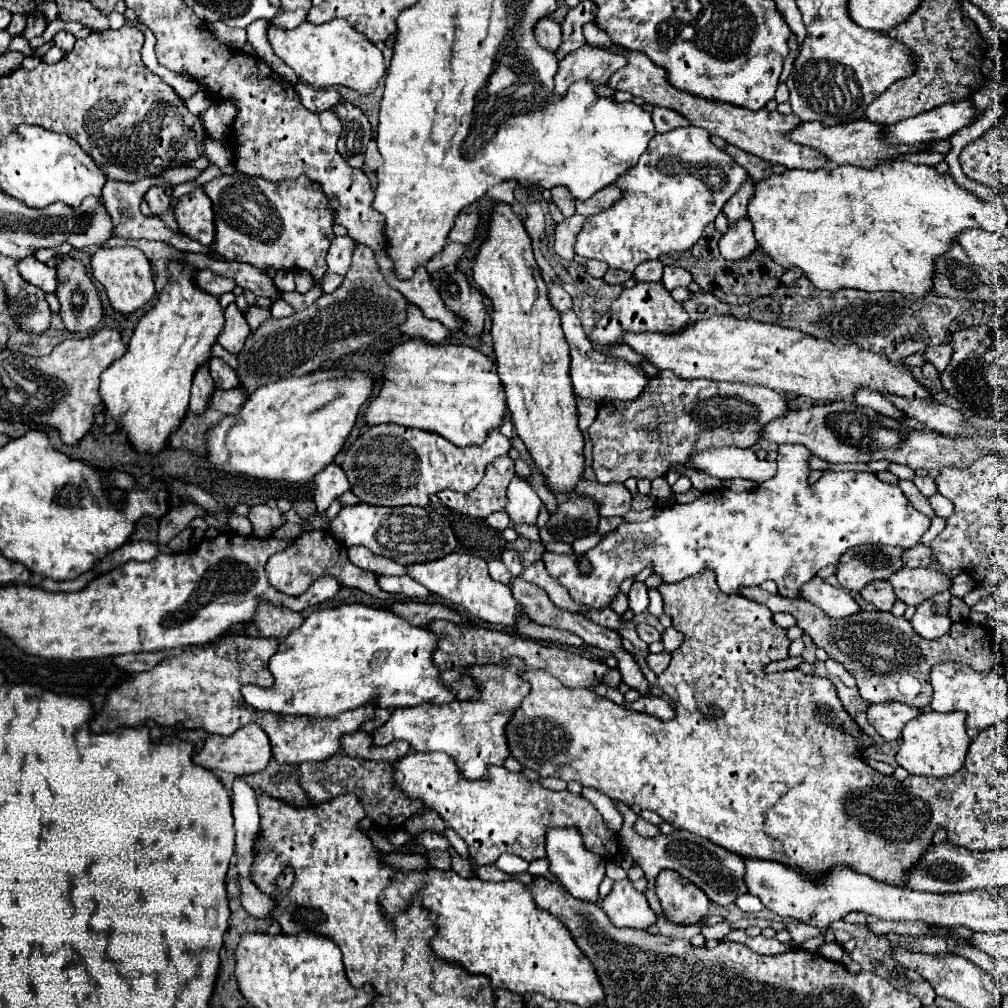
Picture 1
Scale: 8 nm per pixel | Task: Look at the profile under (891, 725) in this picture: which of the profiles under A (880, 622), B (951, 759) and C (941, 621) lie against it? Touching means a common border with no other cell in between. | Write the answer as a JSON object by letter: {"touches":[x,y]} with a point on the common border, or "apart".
{"A":{"touches":[898,701]},"B":{"touches":[906,723]},"C":"apart"}

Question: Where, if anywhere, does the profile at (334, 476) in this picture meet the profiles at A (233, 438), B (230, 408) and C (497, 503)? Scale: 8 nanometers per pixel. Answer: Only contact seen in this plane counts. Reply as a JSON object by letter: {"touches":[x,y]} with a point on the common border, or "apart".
{"A":{"touches":[323,469]},"B":"apart","C":"apart"}

